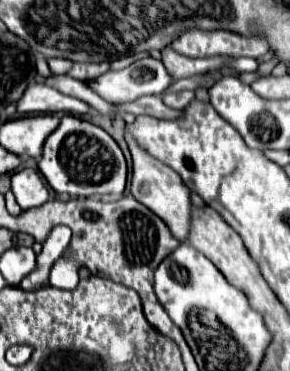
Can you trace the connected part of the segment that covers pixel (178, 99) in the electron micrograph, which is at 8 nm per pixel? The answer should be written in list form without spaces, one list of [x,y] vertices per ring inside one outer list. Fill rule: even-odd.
[[[164,92],[162,94],[162,102],[170,108],[178,108],[178,110],[184,110],[190,102],[194,100],[194,92]]]

